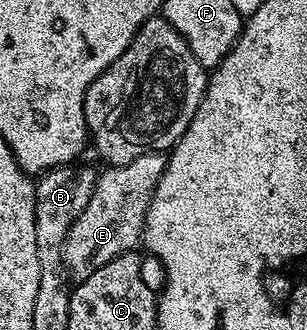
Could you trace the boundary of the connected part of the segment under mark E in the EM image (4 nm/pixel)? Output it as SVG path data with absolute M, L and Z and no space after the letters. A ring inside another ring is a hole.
M147 152L129 164L105 167L105 172L97 175L94 194L90 194L86 210L82 210L68 231L65 244L66 268L73 281L84 280L94 274L94 270L106 266L106 262L118 258L123 252L133 251L141 243L146 214L164 173L165 163L165 153Z

